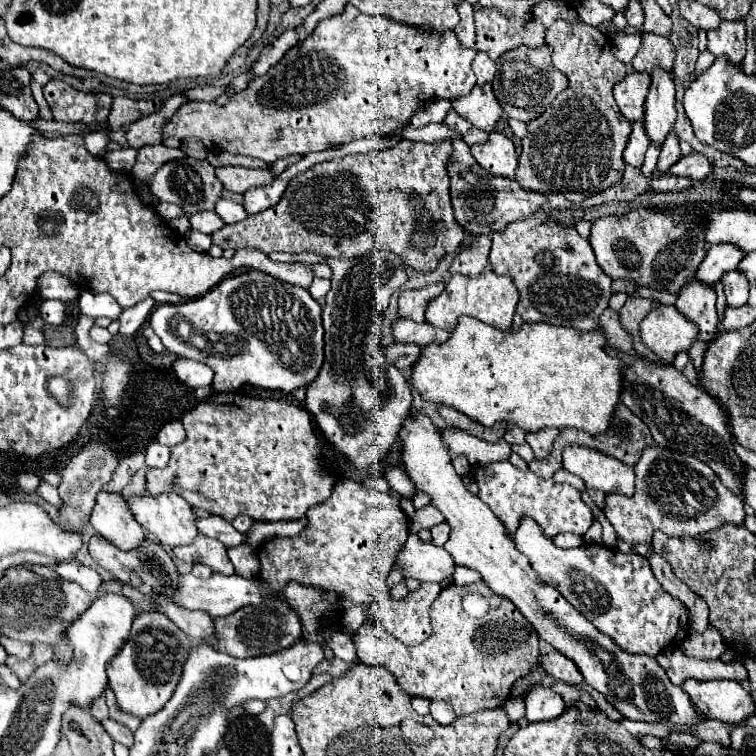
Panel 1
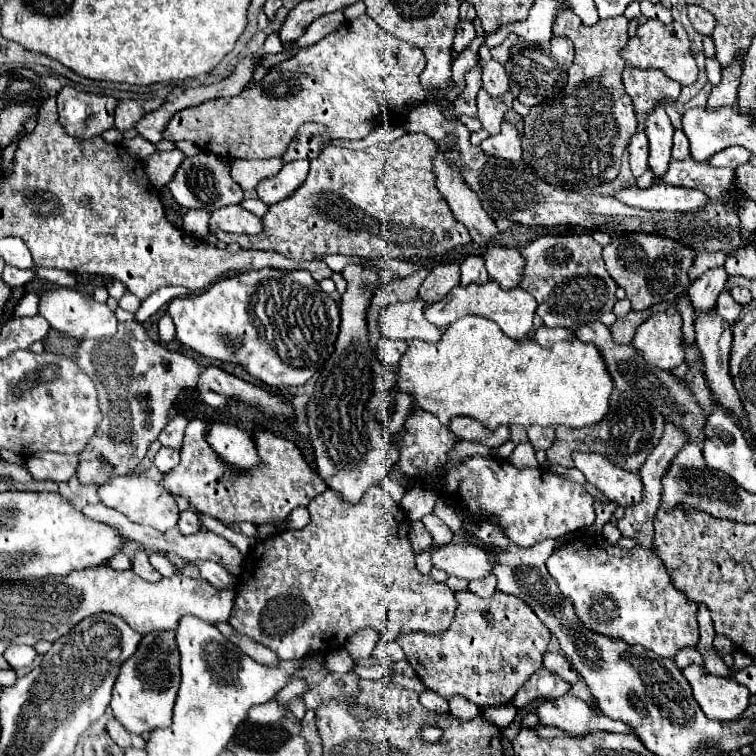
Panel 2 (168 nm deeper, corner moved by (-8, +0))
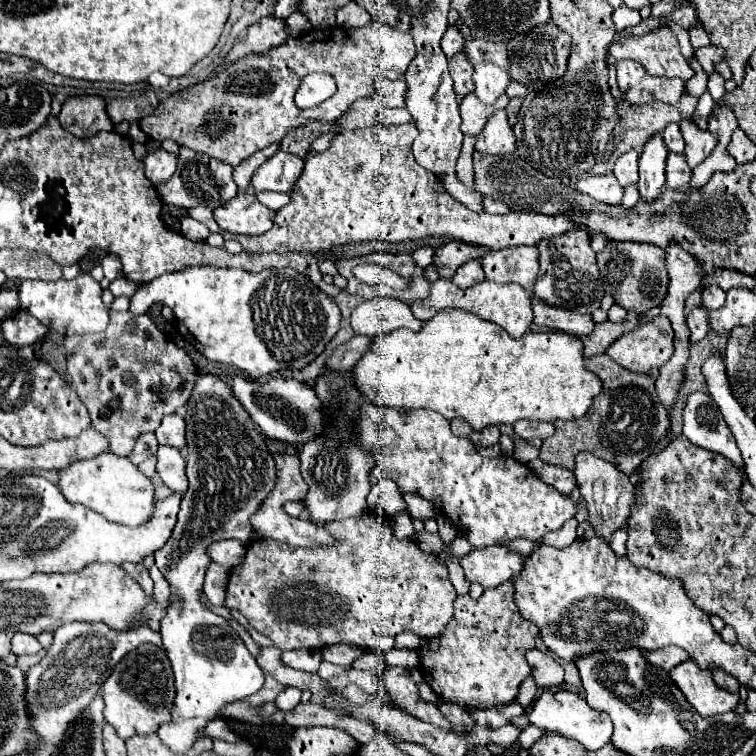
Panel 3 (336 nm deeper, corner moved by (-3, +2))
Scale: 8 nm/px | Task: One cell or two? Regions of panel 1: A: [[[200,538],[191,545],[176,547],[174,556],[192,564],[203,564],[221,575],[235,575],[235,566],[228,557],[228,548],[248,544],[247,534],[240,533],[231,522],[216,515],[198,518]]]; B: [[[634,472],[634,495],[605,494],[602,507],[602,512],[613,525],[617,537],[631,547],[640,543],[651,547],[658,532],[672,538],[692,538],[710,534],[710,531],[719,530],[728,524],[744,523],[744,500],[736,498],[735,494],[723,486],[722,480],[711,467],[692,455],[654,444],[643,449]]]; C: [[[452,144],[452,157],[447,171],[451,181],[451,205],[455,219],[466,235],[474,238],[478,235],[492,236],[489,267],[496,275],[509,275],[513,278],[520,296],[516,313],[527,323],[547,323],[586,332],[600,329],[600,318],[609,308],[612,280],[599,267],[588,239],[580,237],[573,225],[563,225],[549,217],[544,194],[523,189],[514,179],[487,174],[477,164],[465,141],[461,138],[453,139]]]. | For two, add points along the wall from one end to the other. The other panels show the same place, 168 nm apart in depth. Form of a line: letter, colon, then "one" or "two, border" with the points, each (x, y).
A: two, border (201, 535), (215, 538), (227, 548)
B: one
C: two, border (544, 208), (540, 207), (525, 218), (511, 221), (502, 230), (495, 231), (492, 235)

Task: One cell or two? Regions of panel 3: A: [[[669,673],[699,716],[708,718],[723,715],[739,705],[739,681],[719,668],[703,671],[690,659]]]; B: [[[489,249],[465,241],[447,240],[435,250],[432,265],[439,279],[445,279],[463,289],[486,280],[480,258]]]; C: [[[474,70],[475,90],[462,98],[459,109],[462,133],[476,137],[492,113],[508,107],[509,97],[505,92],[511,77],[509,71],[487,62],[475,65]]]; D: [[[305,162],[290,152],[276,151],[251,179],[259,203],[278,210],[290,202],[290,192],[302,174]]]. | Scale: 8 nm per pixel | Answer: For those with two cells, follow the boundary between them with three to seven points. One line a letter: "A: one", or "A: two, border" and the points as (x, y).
A: two, border (711, 671), (711, 678), (719, 686), (737, 693)
B: two, border (479, 259), (472, 258), (466, 260), (455, 271), (451, 282)
C: two, border (473, 92), (480, 100), (487, 103), (494, 102), (504, 94)
D: two, border (256, 192), (270, 190), (289, 193)

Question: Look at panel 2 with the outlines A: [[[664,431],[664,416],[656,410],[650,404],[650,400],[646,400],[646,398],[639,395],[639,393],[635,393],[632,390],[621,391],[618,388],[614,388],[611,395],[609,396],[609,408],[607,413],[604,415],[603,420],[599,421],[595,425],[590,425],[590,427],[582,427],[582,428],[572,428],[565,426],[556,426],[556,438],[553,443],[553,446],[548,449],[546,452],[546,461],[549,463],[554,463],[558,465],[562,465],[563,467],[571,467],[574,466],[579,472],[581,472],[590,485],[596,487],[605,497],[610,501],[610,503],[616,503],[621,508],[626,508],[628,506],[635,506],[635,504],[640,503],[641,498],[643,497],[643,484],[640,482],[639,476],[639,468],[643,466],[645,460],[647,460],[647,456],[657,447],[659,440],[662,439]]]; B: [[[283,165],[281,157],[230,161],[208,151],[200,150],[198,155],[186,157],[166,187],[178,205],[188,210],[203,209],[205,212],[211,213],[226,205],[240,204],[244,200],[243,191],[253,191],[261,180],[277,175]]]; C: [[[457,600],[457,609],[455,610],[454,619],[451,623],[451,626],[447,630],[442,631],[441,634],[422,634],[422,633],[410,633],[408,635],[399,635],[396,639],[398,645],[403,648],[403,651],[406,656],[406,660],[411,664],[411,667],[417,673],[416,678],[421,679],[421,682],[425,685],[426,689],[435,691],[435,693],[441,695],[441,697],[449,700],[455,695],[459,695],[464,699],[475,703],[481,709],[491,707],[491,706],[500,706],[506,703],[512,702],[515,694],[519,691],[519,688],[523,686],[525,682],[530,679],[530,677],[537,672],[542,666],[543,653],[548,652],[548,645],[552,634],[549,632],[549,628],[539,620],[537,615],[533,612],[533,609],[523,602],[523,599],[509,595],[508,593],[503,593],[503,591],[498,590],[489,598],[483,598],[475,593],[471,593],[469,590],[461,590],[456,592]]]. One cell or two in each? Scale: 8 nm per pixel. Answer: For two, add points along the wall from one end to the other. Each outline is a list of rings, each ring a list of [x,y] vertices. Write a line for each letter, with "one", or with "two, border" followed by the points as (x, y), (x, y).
A: two, border (573, 465), (571, 455), (578, 450), (603, 454), (617, 466), (631, 472), (637, 472)
B: two, border (231, 161), (229, 163), (230, 176), (243, 190)
C: one

